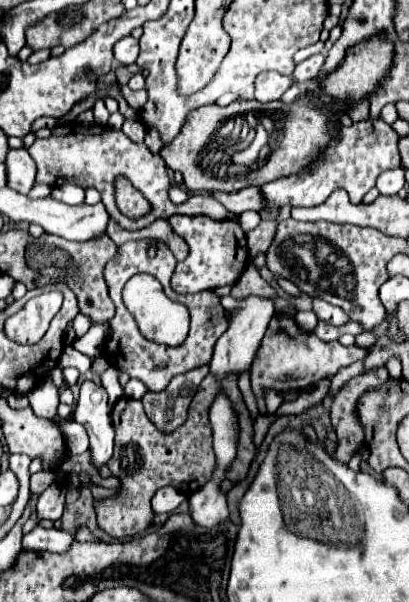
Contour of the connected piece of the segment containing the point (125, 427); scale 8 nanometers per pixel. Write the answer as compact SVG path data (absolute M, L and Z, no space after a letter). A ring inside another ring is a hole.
M199 385L193 403L189 407L189 419L171 435L161 433L145 415L141 401L121 397L113 411L111 423L115 427L115 453L107 467L115 477L121 479L121 491L117 499L95 501L97 523L111 537L133 537L143 533L151 519L151 497L157 489L171 485L181 493L193 493L203 487L213 473L215 453L211 445L211 425L209 425L209 405L217 393L217 385Z

